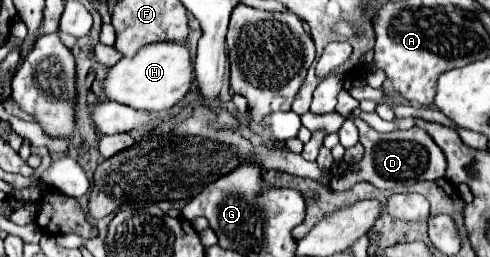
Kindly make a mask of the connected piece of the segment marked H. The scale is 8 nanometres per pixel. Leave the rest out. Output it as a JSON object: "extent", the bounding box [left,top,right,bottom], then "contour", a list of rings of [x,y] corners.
{"extent":[103,42,195,112],"contour":[[[161,42],[161,44],[145,46],[143,50],[139,50],[135,58],[121,58],[109,70],[103,88],[109,100],[139,110],[163,112],[179,104],[191,92],[193,82],[195,82],[195,72],[193,72],[189,48],[179,42]]]}

